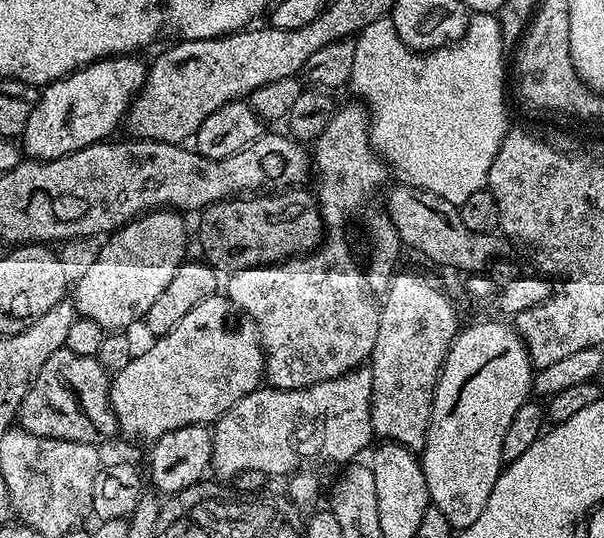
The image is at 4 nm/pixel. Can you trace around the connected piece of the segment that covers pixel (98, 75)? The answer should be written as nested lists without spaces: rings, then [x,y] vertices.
[[[129,54],[113,56],[106,60],[95,60],[92,64],[62,77],[61,80],[43,85],[42,91],[37,95],[34,110],[30,110],[30,118],[26,118],[26,126],[22,133],[23,155],[33,160],[57,160],[88,148],[92,144],[107,141],[111,137],[108,135],[119,124],[121,127],[132,101],[144,86],[146,64],[145,61],[140,61],[140,58],[139,55]]]

